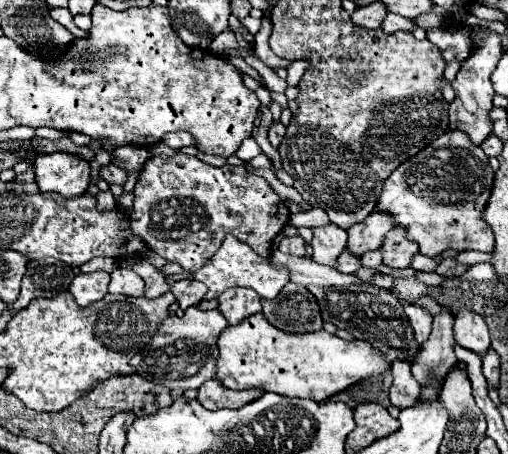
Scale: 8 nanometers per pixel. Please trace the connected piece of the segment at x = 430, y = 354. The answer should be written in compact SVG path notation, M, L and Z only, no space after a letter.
M444 307L440 313L434 315L434 325L430 337L422 343L422 361L418 365L412 365L412 375L418 379L418 383L424 383L430 375L434 375L434 369L450 369L454 363L458 363L454 355L454 313Z

